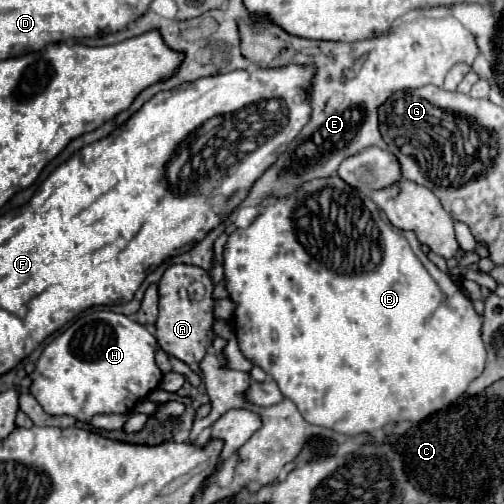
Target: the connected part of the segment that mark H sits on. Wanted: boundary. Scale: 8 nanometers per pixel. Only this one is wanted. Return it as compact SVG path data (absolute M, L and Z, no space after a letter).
M99 307L87 309L43 349L39 361L35 363L35 371L31 373L33 383L29 391L49 415L71 415L83 423L89 423L95 415L131 411L135 403L145 399L161 383L163 373L155 365L155 347L157 341L145 325L121 313Z

